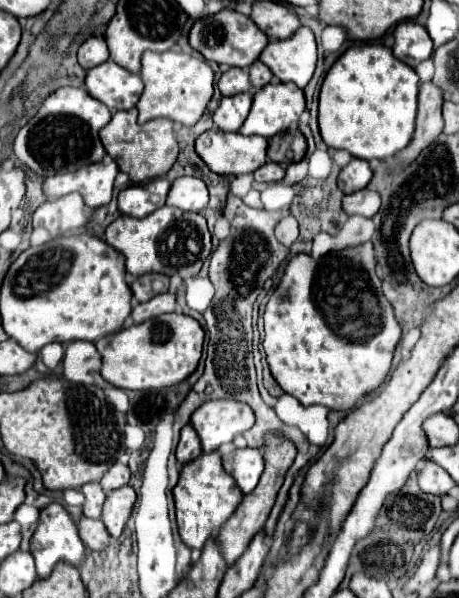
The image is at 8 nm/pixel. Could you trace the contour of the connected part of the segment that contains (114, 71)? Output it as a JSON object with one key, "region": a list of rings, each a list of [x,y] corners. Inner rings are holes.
{"region":[[[111,59],[87,71],[85,87],[91,97],[105,103],[111,111],[135,107],[143,93],[141,77]]]}

